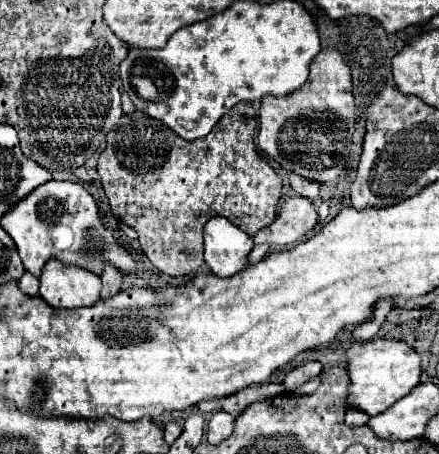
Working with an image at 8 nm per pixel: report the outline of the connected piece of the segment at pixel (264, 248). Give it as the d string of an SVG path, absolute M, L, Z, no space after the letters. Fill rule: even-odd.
M266 244L256 245L249 254L247 266L259 263L270 251L270 247Z

